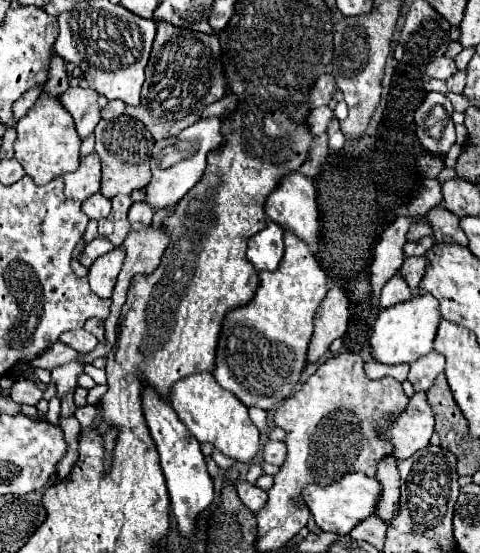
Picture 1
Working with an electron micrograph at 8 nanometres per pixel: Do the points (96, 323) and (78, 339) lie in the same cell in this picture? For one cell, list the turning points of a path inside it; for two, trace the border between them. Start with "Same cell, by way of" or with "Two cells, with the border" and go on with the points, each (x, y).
Two cells, with the border (84, 328), (85, 330), (87, 330), (87, 332), (94, 334), (100, 341)

